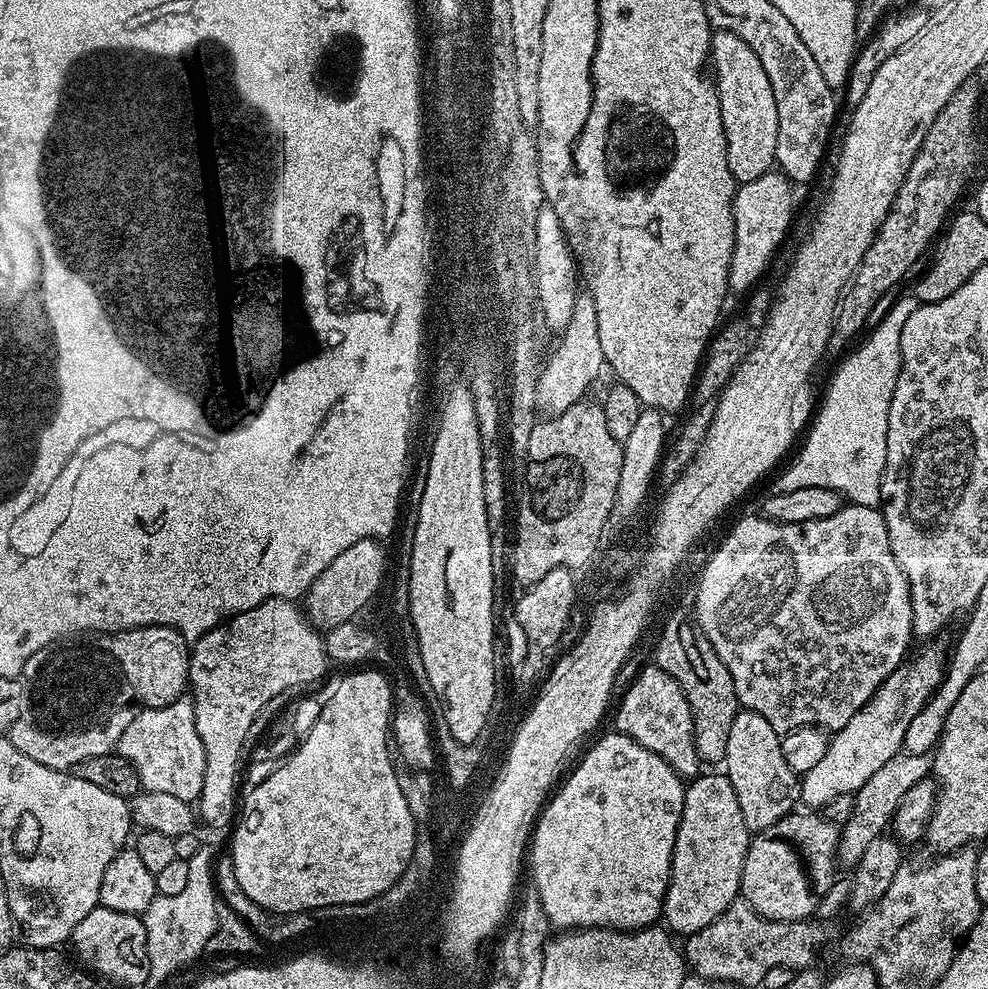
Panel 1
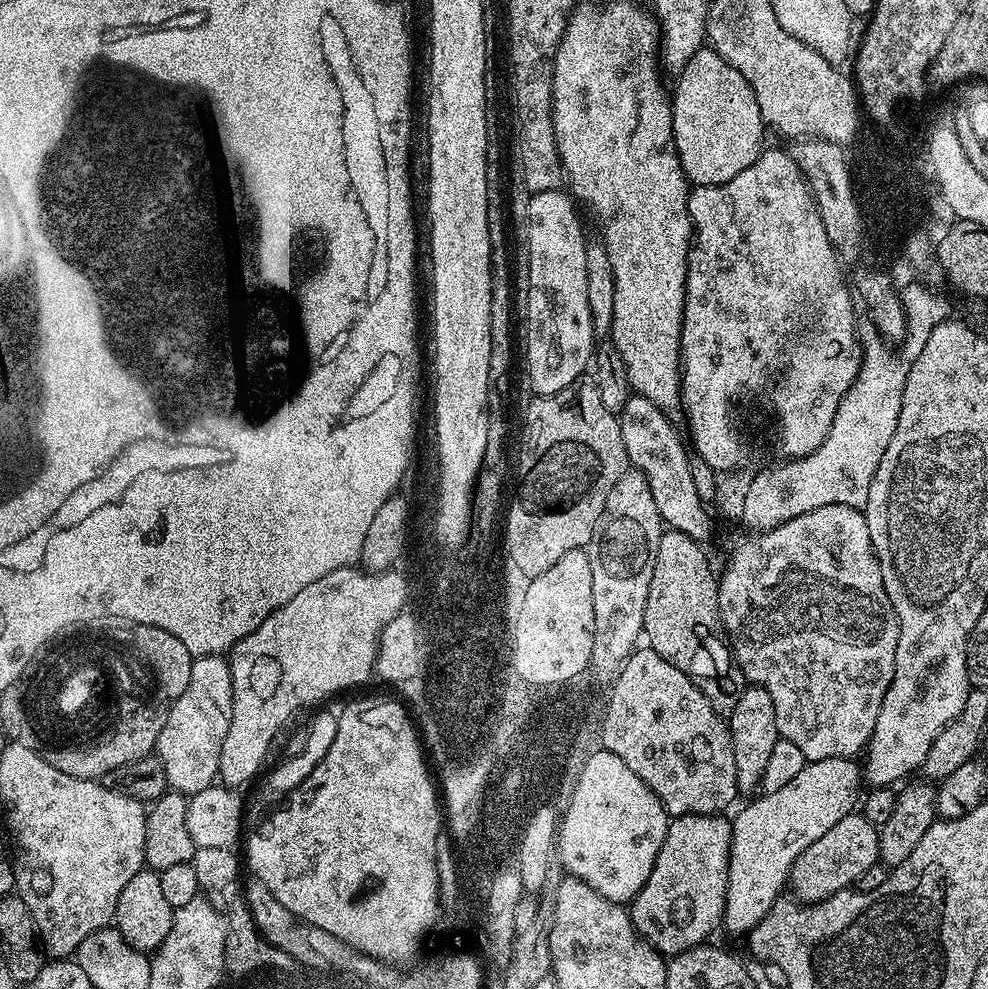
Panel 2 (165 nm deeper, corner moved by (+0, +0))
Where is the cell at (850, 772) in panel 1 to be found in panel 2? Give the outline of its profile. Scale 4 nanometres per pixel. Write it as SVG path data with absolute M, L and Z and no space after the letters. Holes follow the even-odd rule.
M835 756L834 758L826 758L825 760L813 760L811 762L805 763L804 768L797 774L792 781L787 784L787 786L782 786L782 790L774 790L773 792L765 792L763 794L757 795L755 798L757 800L752 800L748 805L745 806L744 809L741 810L737 816L733 815L731 817L732 822L732 845L730 846L730 862L728 863L728 881L726 882L726 906L724 907L724 919L722 921L723 931L728 932L741 932L741 934L747 934L751 932L754 926L758 926L758 922L762 922L762 918L766 918L766 914L772 909L773 904L776 903L777 900L781 899L782 893L780 892L783 888L786 888L786 885L789 883L790 877L792 875L792 867L794 866L794 862L798 858L798 854L802 854L802 850L806 850L806 846L810 846L810 842L818 842L818 838L822 838L822 834L826 834L826 830L831 830L834 825L838 822L842 822L842 818L846 818L847 816L853 815L855 806L857 807L858 801L861 799L862 791L860 792L860 784L862 785L862 768L859 763L855 759L849 758L847 756Z

